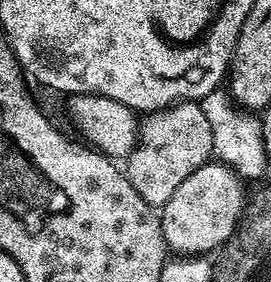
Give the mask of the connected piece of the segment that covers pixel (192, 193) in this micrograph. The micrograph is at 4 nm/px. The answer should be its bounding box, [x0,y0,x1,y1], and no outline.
[158,167,242,257]

